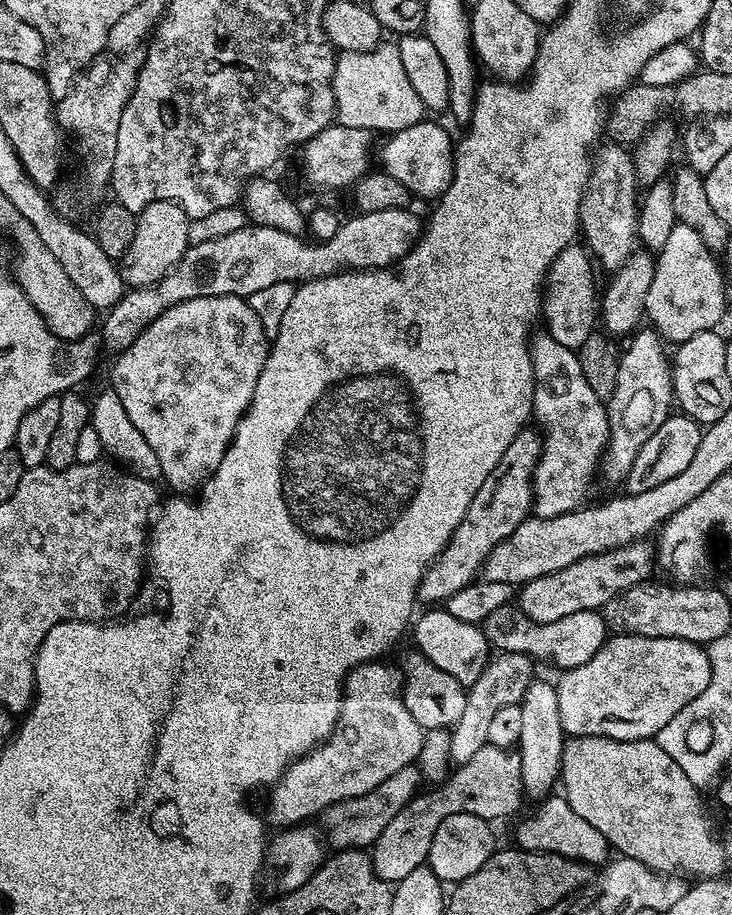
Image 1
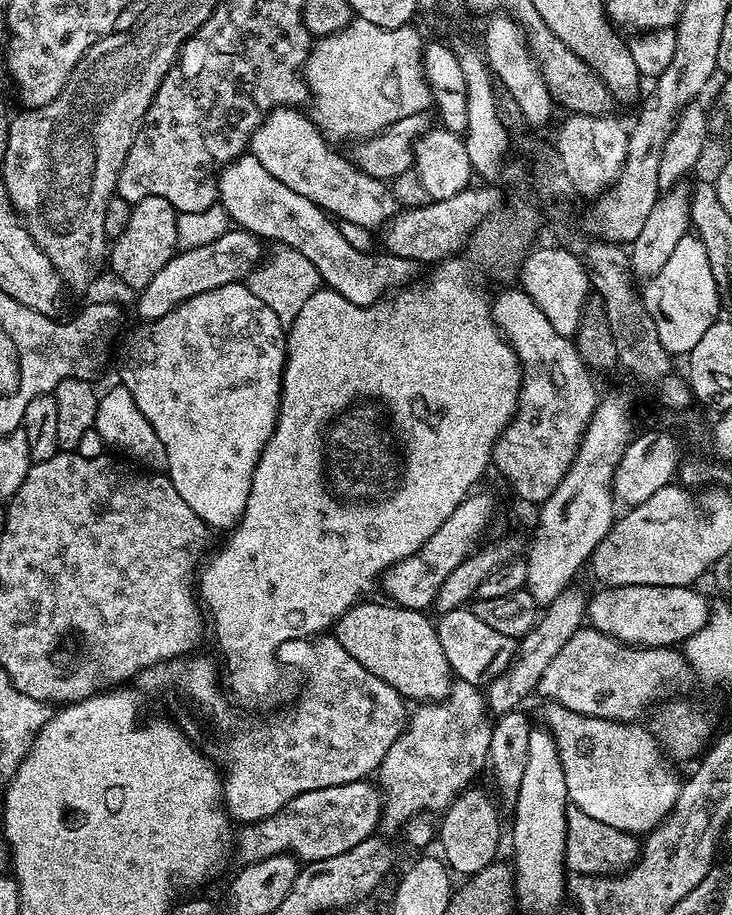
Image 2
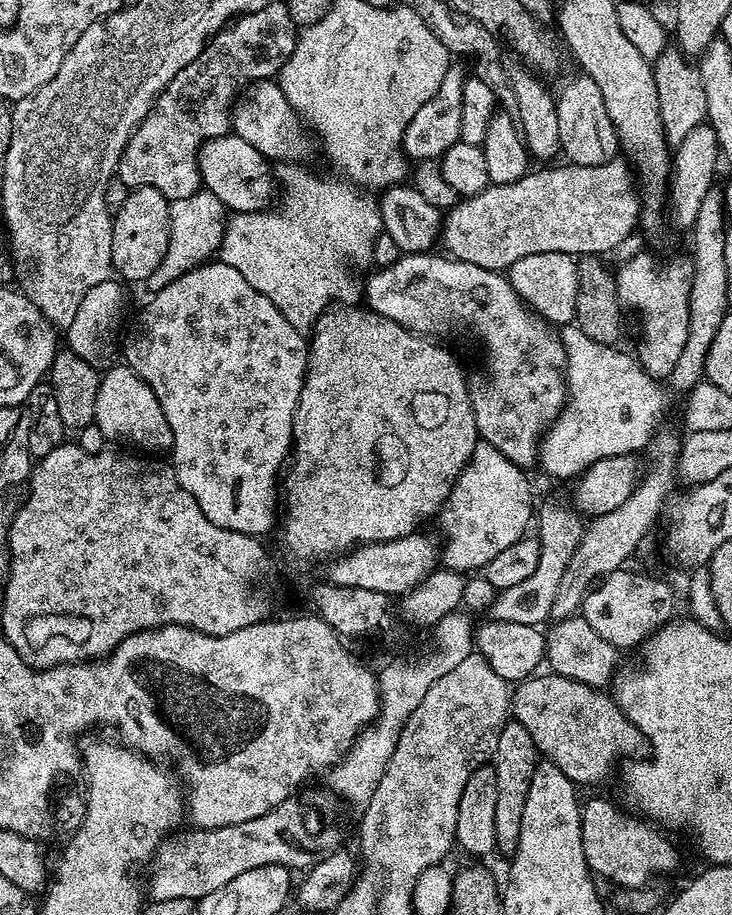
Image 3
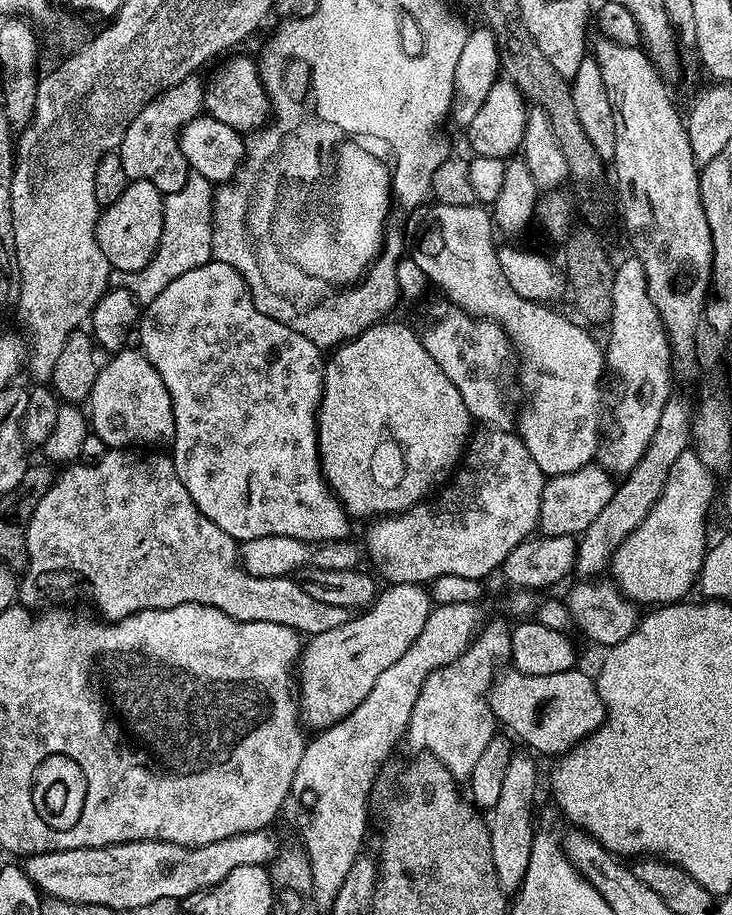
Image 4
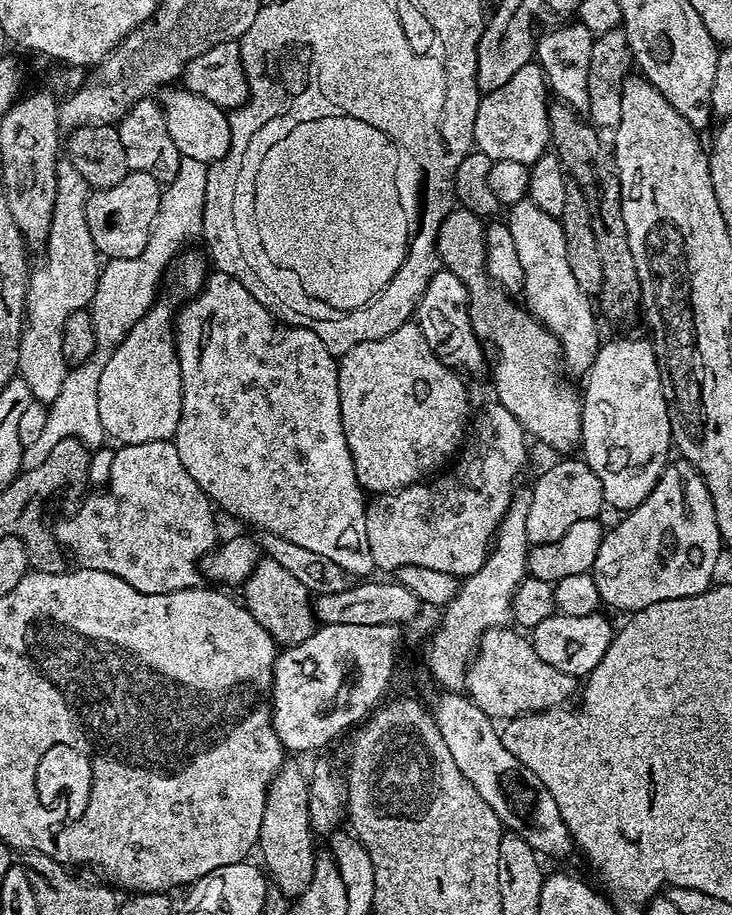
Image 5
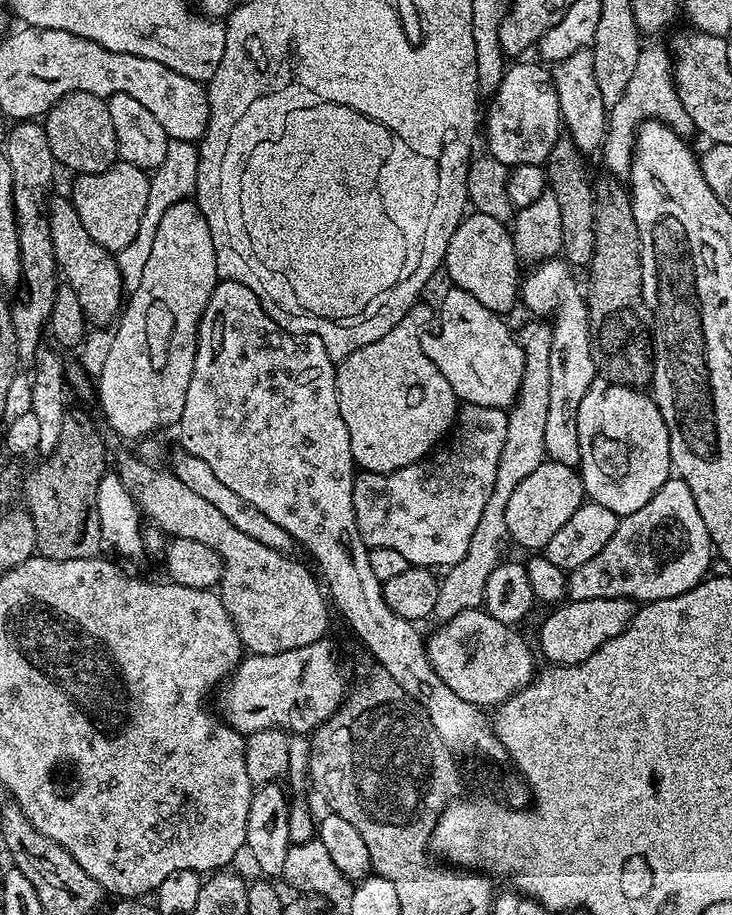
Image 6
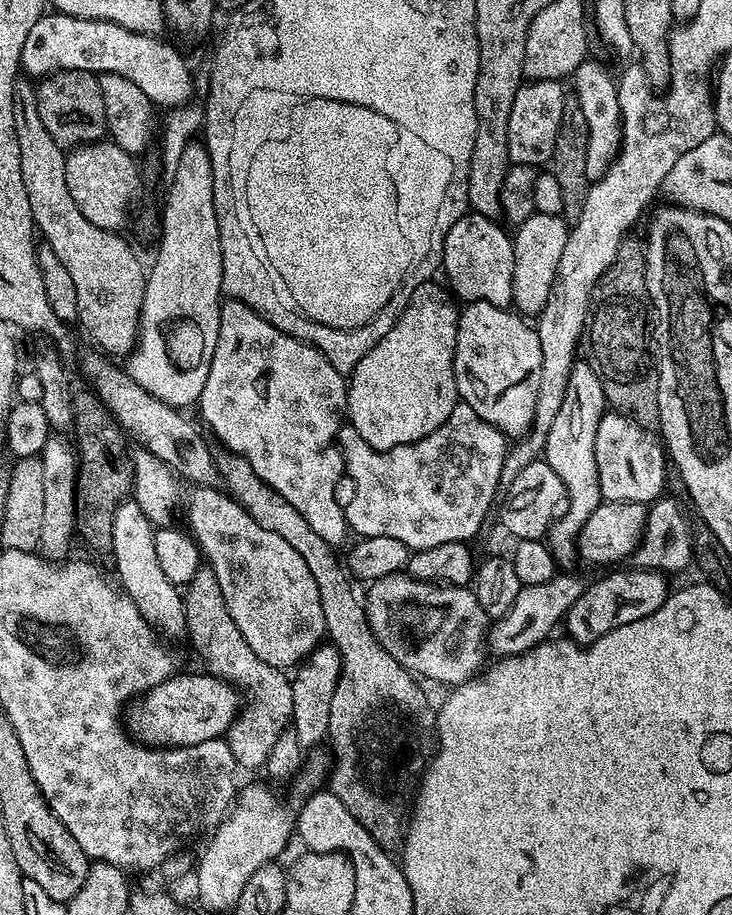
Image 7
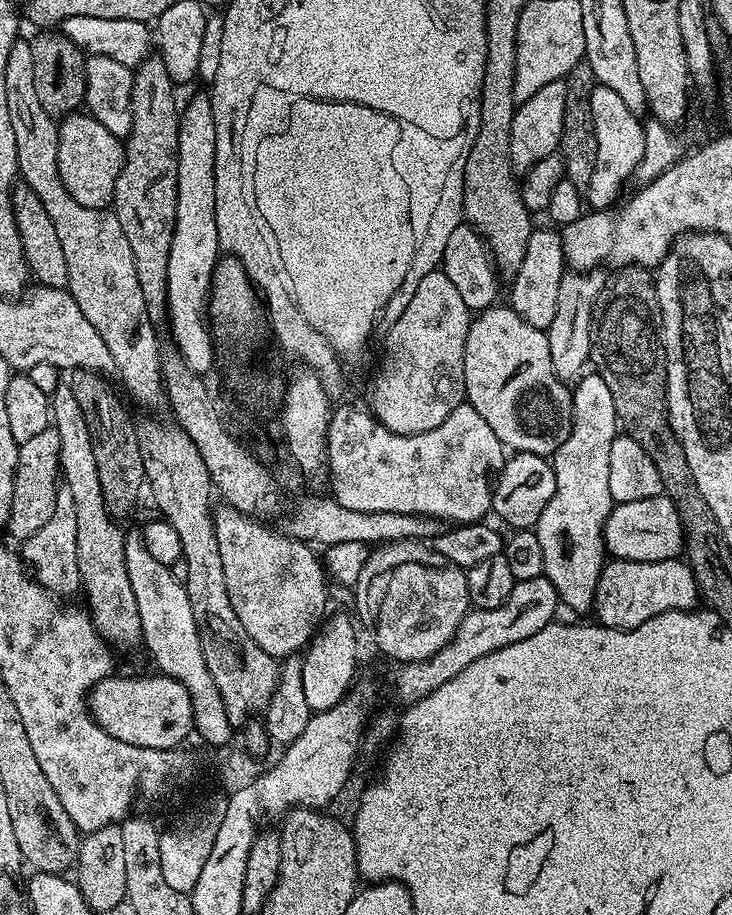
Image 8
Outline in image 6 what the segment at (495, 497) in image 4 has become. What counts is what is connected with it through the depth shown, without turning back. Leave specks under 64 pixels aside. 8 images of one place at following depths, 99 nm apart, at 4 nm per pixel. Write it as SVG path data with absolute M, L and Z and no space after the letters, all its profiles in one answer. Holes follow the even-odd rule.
M464 404L456 413L456 422L452 426L450 435L435 450L428 453L423 460L414 462L410 466L402 466L402 470L393 472L366 472L361 471L352 481L352 497L354 498L354 514L358 522L358 530L362 534L362 542L369 548L385 548L398 550L402 558L410 566L431 568L433 570L447 570L453 564L462 562L466 558L466 550L470 550L470 538L478 527L478 518L482 518L482 510L486 510L486 502L490 499L490 490L494 490L494 478L498 478L498 458L502 458L502 446L506 446L506 426L508 414L503 408L494 406L474 406Z

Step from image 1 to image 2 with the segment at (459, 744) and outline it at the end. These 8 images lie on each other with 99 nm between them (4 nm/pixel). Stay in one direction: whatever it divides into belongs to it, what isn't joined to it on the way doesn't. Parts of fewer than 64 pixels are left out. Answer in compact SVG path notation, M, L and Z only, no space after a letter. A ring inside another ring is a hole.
M569 586L558 594L554 602L548 604L539 617L534 629L523 636L519 641L516 657L507 670L498 678L487 685L485 691L485 701L489 711L495 715L506 712L513 712L532 692L539 689L542 677L545 676L546 667L550 666L554 655L570 642L570 638L585 623L588 615L589 593L579 592L576 586Z

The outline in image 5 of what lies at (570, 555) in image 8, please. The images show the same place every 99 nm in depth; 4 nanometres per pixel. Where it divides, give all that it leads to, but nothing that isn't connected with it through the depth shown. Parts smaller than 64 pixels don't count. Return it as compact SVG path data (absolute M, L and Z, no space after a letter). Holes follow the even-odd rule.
M527 198L507 209L506 223L510 238L514 238L514 250L518 250L518 262L522 262L524 290L523 307L527 308L541 326L548 328L560 343L563 367L572 376L587 377L590 366L598 354L602 337L596 333L598 312L584 292L566 262L566 234L562 234L559 219L544 210L538 210L534 202Z

